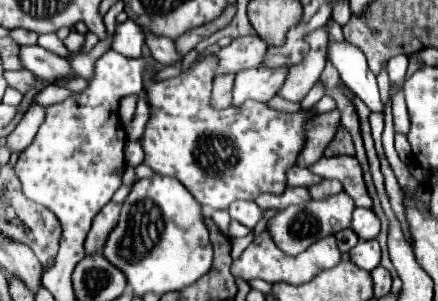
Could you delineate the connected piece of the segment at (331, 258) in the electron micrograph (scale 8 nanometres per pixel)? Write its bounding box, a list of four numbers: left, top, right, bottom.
[231,232,341,285]

